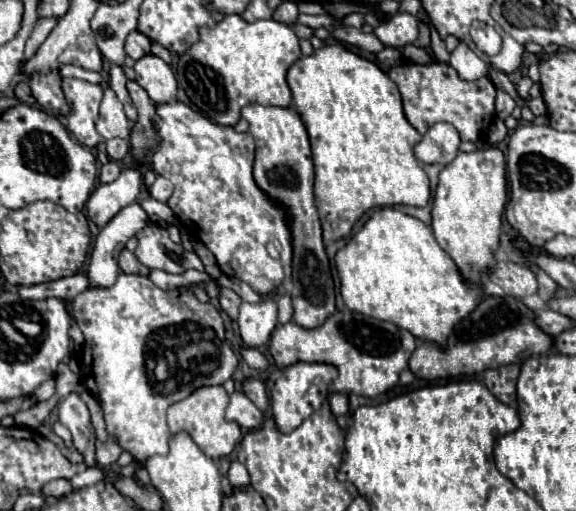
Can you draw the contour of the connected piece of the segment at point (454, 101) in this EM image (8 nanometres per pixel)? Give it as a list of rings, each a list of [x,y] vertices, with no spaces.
[[[407,62],[401,66],[393,66],[389,70],[389,78],[399,86],[405,116],[419,134],[425,134],[429,130],[429,126],[433,126],[437,122],[449,122],[459,130],[463,142],[467,142],[467,140],[477,142],[479,136],[483,136],[483,132],[495,120],[497,88],[487,76],[473,80],[473,82],[465,82],[457,76],[455,68],[449,64]]]

